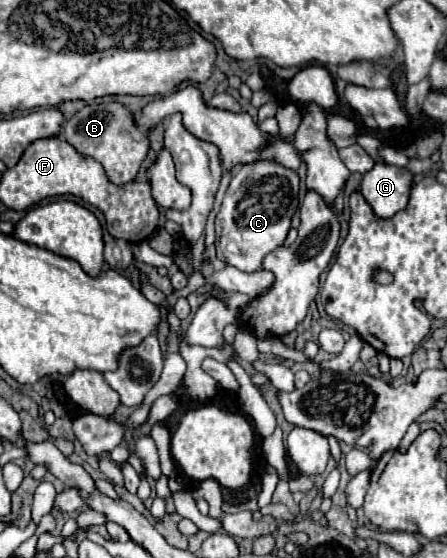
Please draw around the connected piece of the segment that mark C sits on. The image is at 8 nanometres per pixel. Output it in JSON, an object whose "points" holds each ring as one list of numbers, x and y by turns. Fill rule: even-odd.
{"points":[[256,160,236,170,216,218,216,254,222,262,256,272,264,254,282,246,298,208,298,172,274,160]]}

